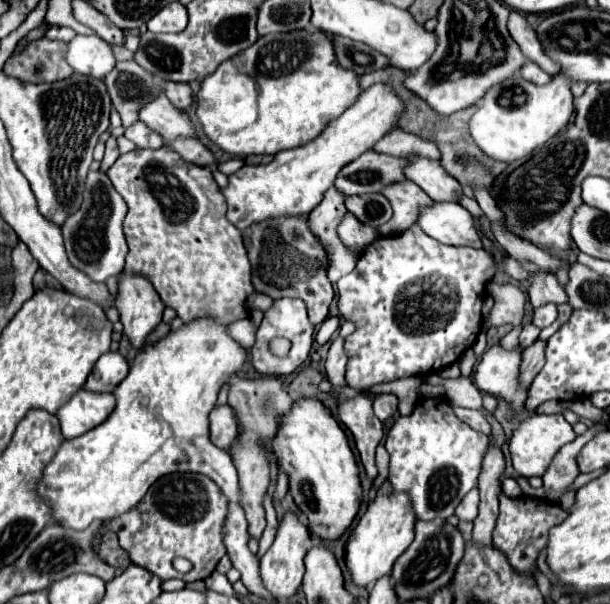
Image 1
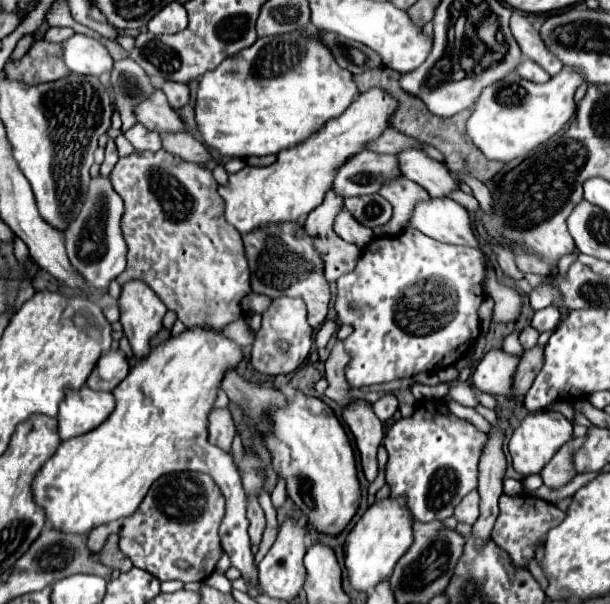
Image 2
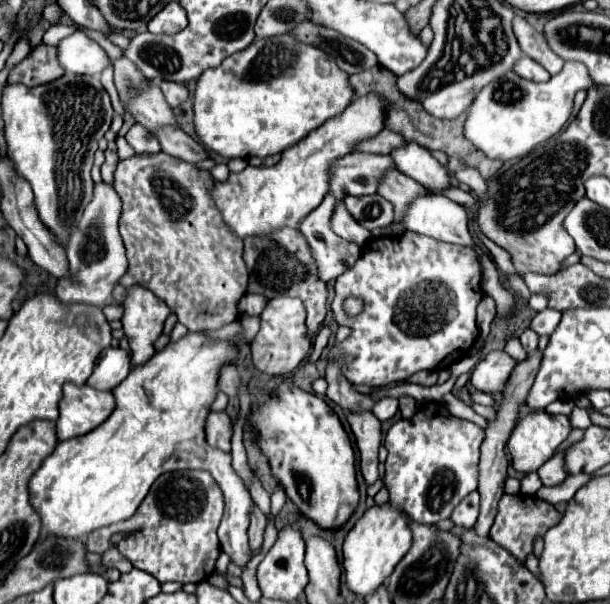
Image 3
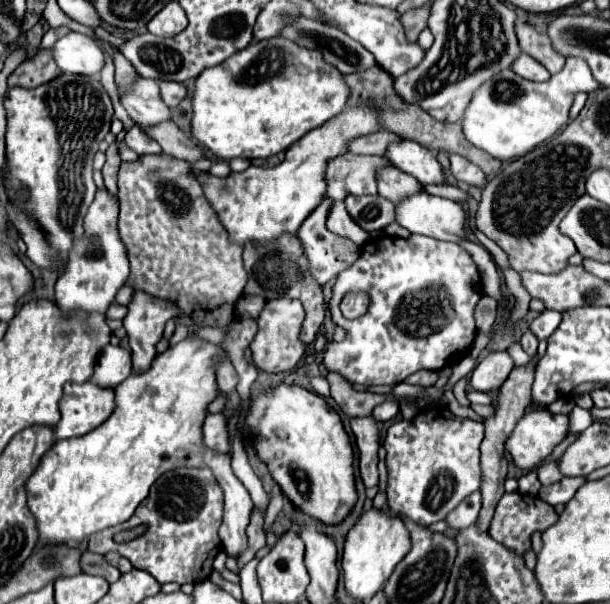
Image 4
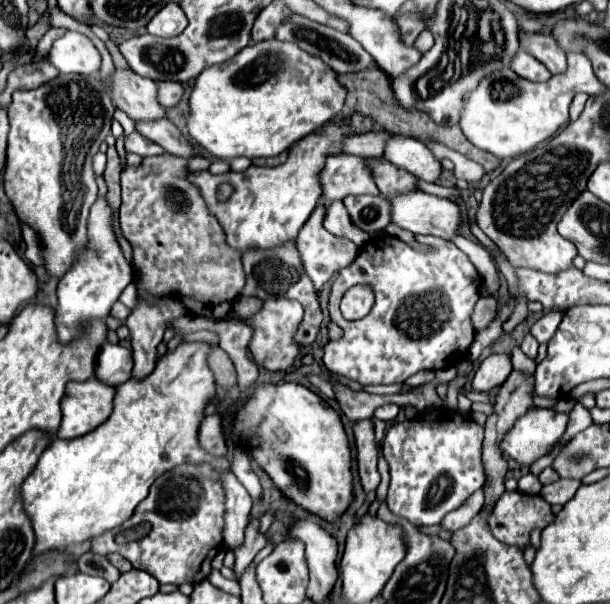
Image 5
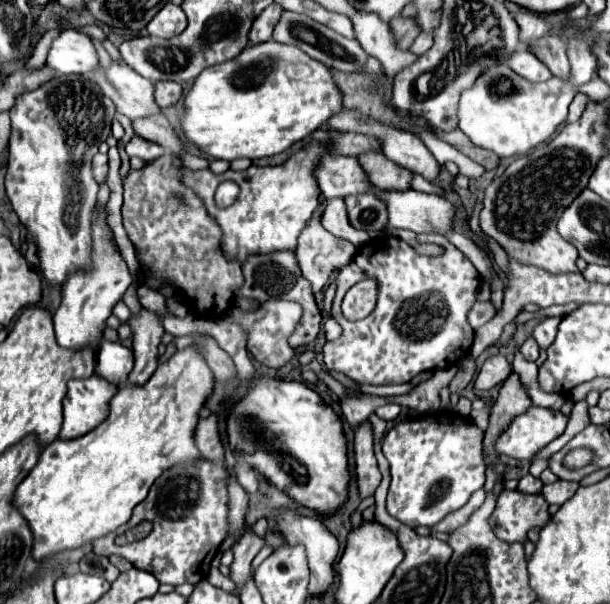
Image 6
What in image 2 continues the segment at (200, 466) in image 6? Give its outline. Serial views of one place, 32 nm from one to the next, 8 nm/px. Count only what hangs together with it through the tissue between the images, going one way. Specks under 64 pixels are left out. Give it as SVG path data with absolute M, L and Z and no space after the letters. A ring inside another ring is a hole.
M174 472L160 476L146 498L132 516L124 520L114 520L92 530L88 538L88 548L100 552L108 534L116 532L120 536L120 550L132 560L134 566L154 574L158 580L182 580L182 582L202 582L208 578L224 548L220 548L218 528L226 512L226 502L216 486L216 482L202 472ZM176 560L190 562L190 570L180 570Z

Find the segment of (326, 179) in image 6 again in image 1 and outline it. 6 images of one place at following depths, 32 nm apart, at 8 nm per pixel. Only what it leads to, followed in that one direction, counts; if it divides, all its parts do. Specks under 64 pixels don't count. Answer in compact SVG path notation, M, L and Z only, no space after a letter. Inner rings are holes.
M364 152L358 160L344 166L336 178L336 188L346 196L382 192L388 184L406 182L404 168L408 166L406 158L386 156L378 152Z

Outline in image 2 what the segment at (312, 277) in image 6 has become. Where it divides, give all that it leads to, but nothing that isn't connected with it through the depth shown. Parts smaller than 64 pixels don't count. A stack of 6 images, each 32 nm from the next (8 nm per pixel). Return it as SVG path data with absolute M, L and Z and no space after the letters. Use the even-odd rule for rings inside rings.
M328 190L324 202L318 208L314 208L304 222L306 232L312 236L314 246L318 248L324 260L324 276L330 282L336 282L342 274L352 272L356 260L360 258L360 248L344 242L334 232L334 220L340 214L340 208L344 208L342 204L344 198Z

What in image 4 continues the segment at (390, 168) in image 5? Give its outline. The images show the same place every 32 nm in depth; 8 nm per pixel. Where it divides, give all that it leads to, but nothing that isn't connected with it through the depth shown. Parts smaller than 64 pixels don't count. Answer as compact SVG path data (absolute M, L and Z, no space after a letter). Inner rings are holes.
M394 166L382 168L378 174L378 194L386 200L400 204L400 200L406 200L408 196L414 196L416 192L424 192L422 184L416 182L410 174L396 170Z

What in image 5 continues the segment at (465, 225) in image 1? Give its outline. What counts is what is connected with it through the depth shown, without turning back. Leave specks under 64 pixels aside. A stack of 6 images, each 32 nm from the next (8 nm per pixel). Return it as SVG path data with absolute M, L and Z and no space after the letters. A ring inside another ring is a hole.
M410 192L396 196L392 202L392 222L412 234L432 234L452 240L462 222L460 206L448 198L438 198L426 192Z

